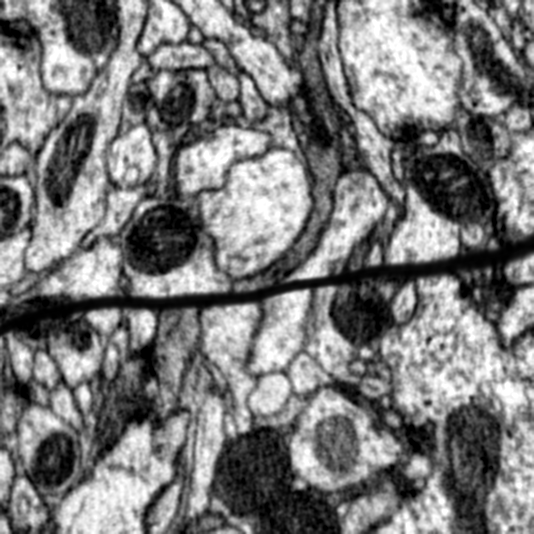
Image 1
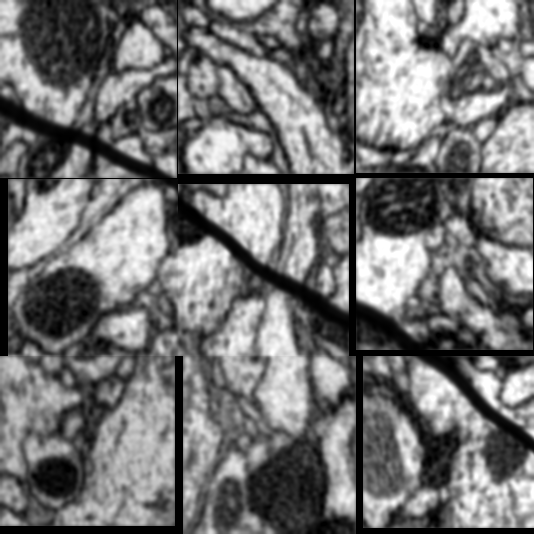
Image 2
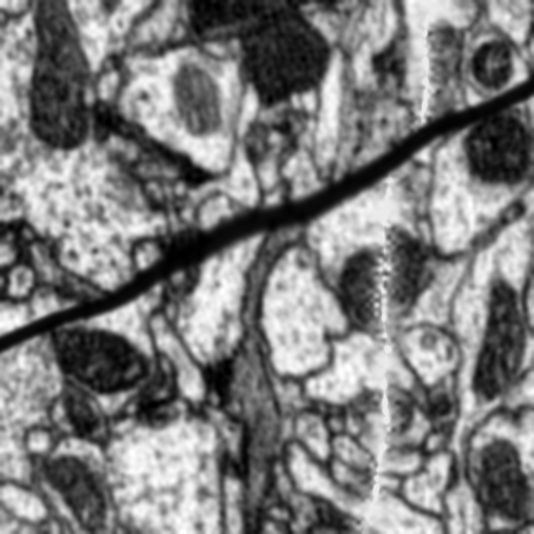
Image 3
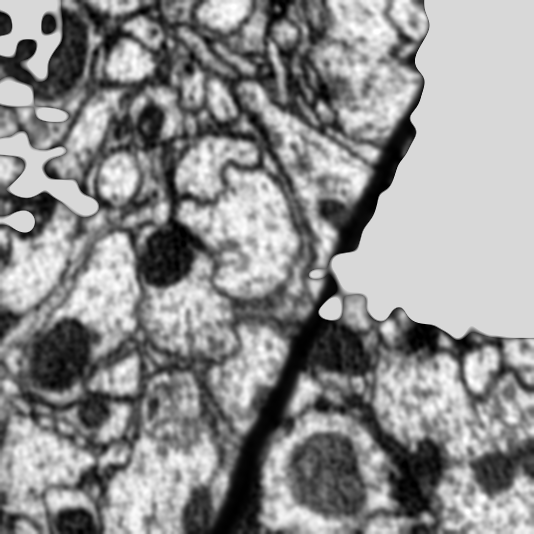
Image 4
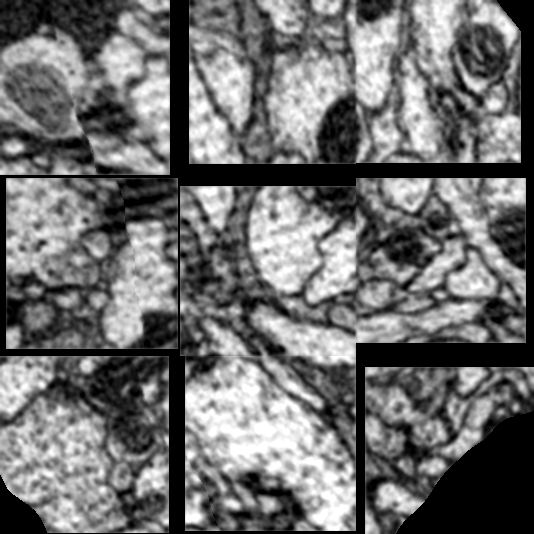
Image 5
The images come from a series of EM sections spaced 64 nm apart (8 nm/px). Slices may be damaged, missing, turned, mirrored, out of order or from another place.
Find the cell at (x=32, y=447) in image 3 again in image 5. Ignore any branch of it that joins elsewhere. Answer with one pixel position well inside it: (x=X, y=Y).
(x=120, y=476)

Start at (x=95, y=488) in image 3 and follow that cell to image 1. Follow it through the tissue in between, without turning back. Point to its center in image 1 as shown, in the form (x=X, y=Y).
(x=490, y=84)

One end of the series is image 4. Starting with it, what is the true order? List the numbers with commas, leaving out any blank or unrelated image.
4, 2, 5, 1, 3

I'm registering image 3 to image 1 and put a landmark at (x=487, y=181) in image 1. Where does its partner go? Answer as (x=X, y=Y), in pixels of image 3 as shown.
(x=65, y=370)

